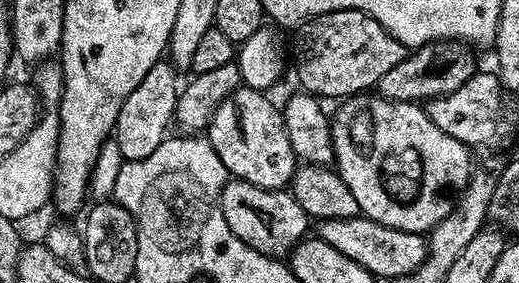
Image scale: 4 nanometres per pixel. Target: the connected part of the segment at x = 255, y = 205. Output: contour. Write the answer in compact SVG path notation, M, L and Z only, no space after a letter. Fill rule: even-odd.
M231 178L223 185L219 203L225 224L229 224L233 236L270 258L286 259L297 243L308 237L307 213L301 204L297 204L290 189L266 190L240 178Z

